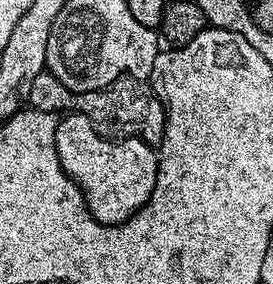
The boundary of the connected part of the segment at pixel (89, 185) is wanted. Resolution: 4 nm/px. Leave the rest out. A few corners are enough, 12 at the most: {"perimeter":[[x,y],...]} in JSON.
{"perimeter":[[68,113],[54,141],[99,223],[124,223],[156,187],[141,139],[105,143]]}

